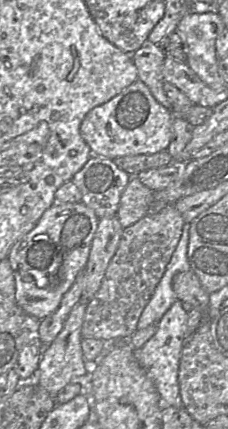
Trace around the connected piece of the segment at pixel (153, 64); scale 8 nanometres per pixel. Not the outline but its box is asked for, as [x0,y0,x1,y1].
[131,42,172,110]

